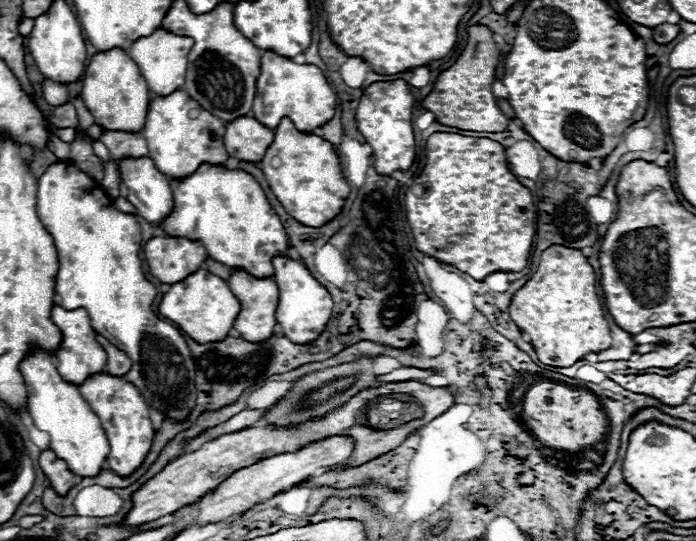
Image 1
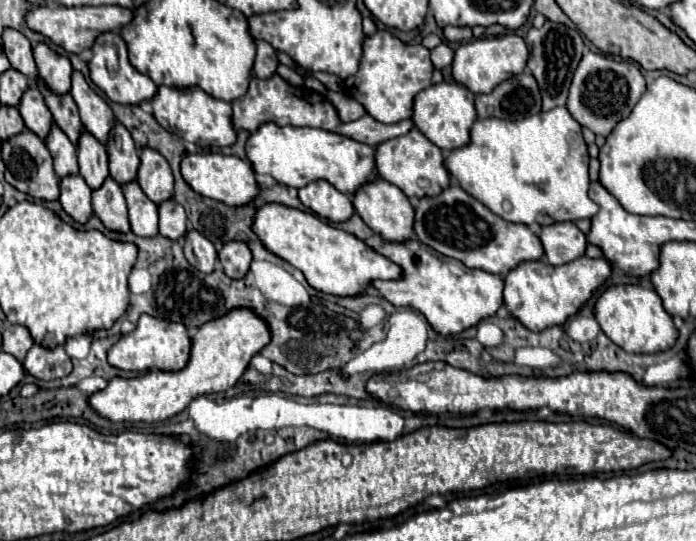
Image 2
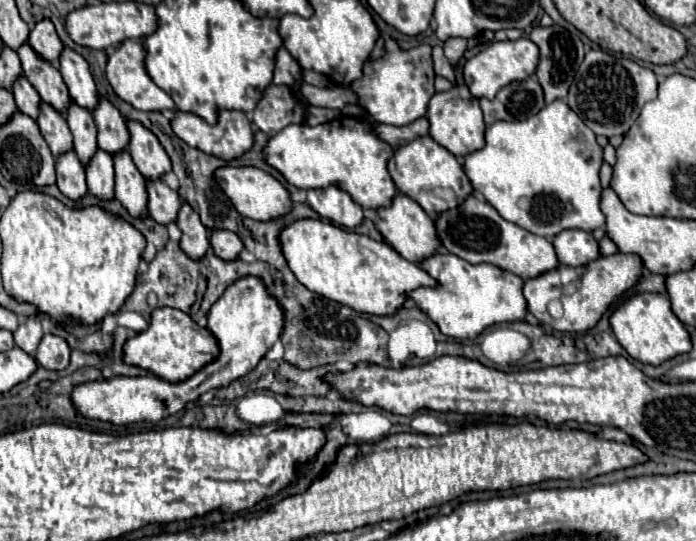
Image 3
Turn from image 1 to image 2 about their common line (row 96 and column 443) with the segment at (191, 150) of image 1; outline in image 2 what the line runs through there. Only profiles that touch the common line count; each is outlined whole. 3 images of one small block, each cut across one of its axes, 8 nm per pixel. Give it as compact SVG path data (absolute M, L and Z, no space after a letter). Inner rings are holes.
M412 128L412 132L392 138L376 148L376 166L378 174L398 186L408 198L424 198L424 196L438 196L442 190L450 186L450 172L444 166L444 154L442 150L432 144L418 128Z

